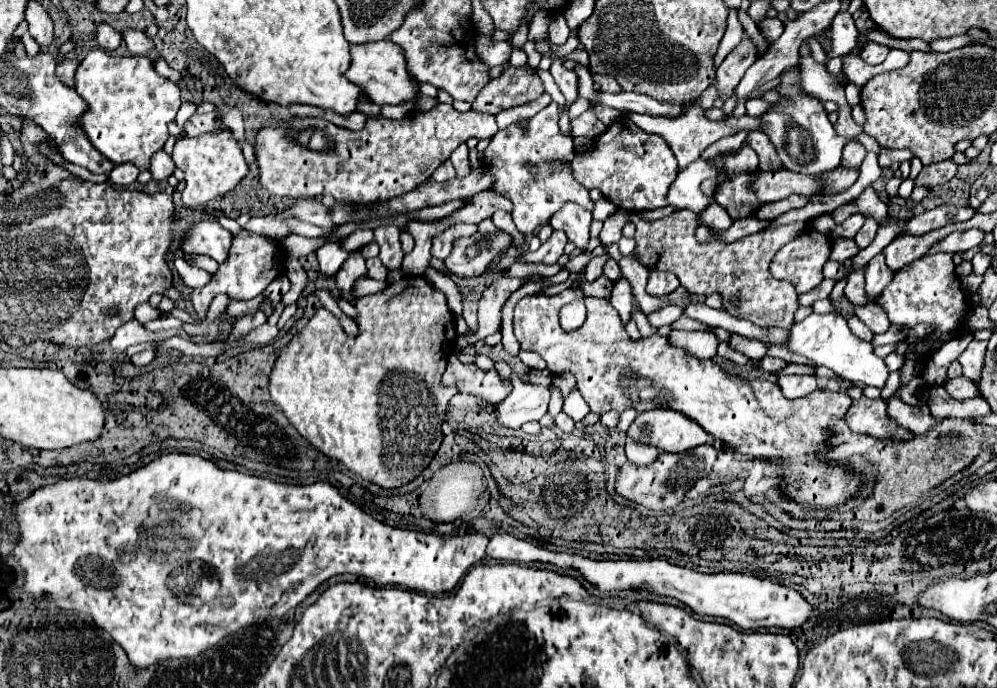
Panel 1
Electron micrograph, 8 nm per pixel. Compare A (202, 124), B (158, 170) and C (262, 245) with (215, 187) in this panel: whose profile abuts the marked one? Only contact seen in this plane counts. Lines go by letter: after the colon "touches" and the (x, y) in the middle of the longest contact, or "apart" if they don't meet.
A: touches (207, 131)
B: touches (173, 160)
C: apart

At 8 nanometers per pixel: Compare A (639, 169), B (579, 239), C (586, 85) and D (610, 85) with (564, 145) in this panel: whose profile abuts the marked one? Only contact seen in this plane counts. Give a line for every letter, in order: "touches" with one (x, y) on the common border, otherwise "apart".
A: touches (572, 174)
B: touches (564, 204)
C: apart
D: apart

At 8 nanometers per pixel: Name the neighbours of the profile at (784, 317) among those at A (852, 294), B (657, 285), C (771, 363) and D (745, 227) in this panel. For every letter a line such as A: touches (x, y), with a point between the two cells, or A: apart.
A: apart
B: touches (668, 271)
C: apart
D: touches (741, 237)

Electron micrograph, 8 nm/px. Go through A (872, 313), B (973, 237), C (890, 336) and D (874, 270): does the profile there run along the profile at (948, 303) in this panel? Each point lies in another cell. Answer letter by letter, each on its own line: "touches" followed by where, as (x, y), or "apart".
A: touches (884, 311)
B: touches (942, 251)
C: touches (901, 325)
D: touches (883, 287)

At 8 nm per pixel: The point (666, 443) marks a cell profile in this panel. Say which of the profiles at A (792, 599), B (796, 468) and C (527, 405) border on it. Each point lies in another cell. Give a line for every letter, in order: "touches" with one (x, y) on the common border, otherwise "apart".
A: apart
B: touches (680, 413)
C: apart

